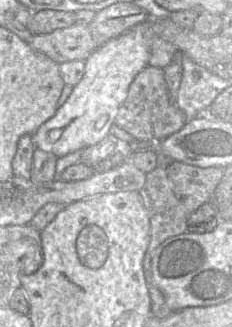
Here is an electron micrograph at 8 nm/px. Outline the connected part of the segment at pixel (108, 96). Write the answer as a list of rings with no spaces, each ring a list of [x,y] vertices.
[[[150,19],[138,24],[128,32],[98,47],[88,56],[85,60],[84,75],[80,82],[73,87],[69,98],[58,108],[52,118],[43,123],[37,131],[31,135],[36,149],[53,153],[60,158],[71,152],[84,150],[85,148],[93,146],[110,134],[110,129],[112,125],[115,124],[118,110],[127,98],[130,84],[136,75],[143,68],[148,66],[151,36],[151,30],[148,29],[148,27],[151,24],[152,20]]]

